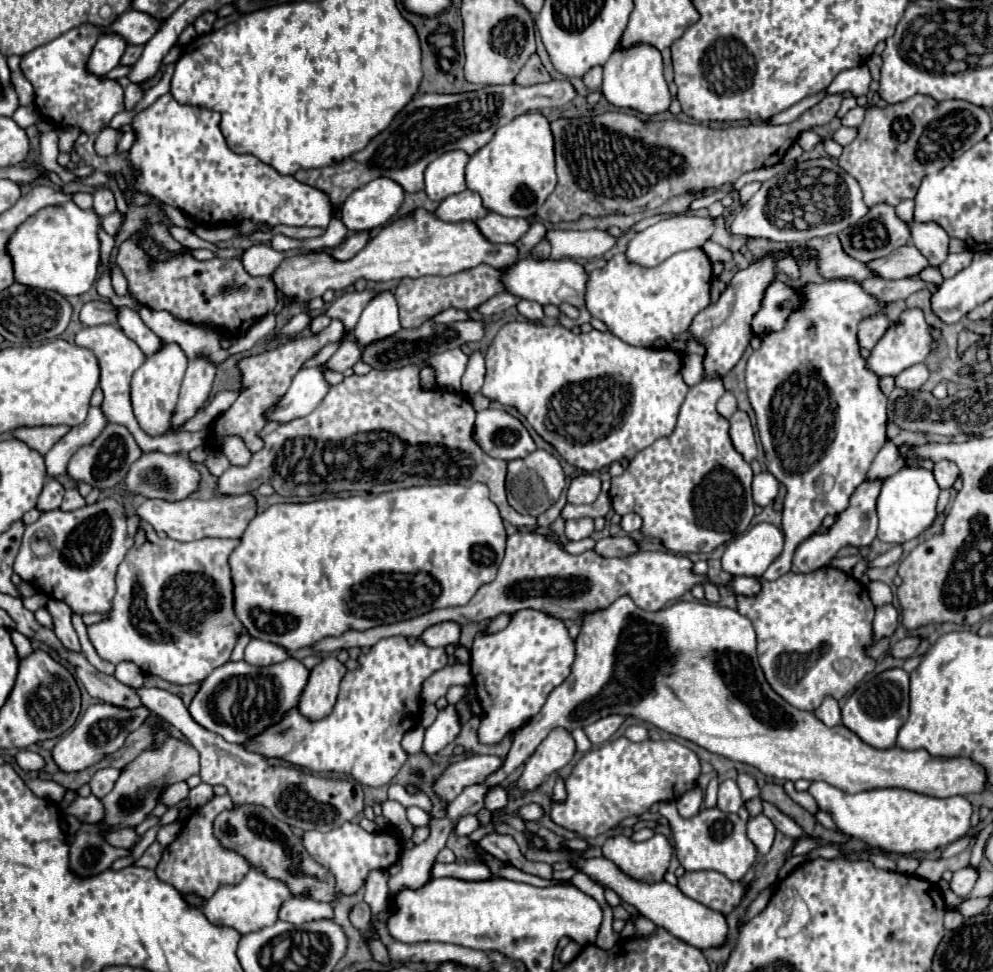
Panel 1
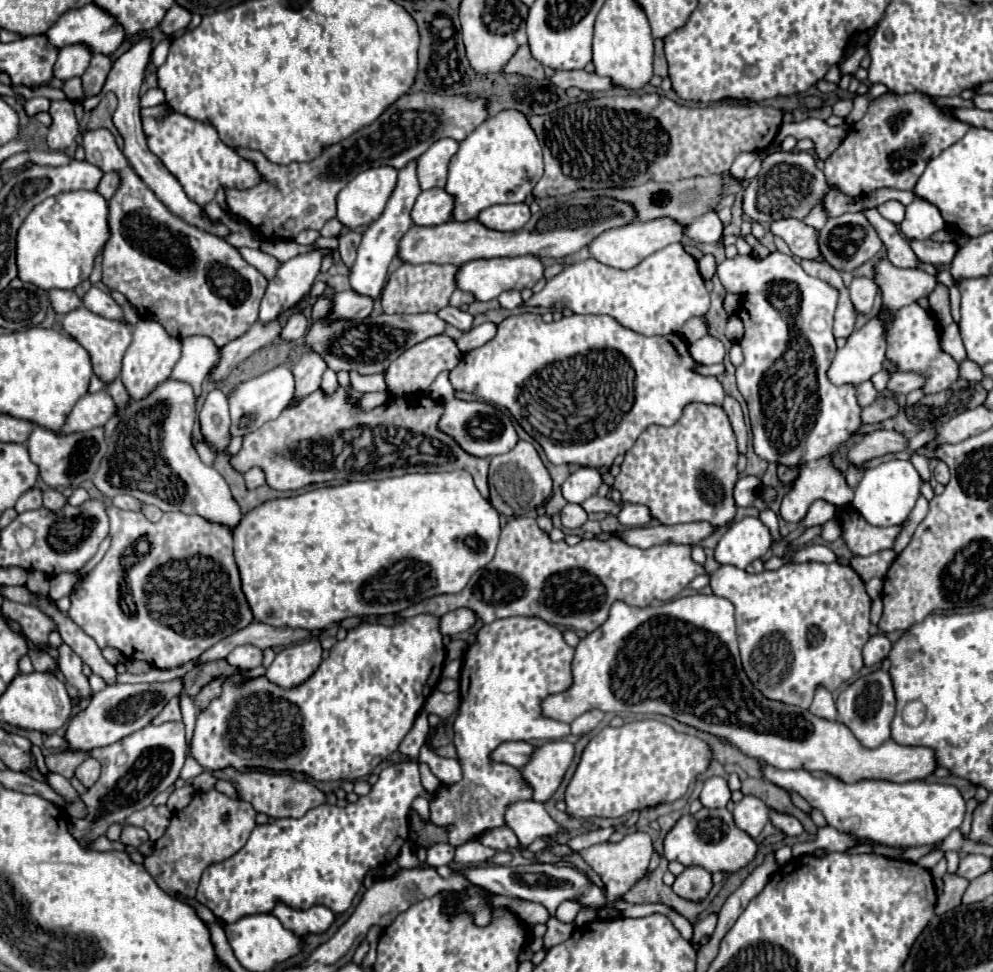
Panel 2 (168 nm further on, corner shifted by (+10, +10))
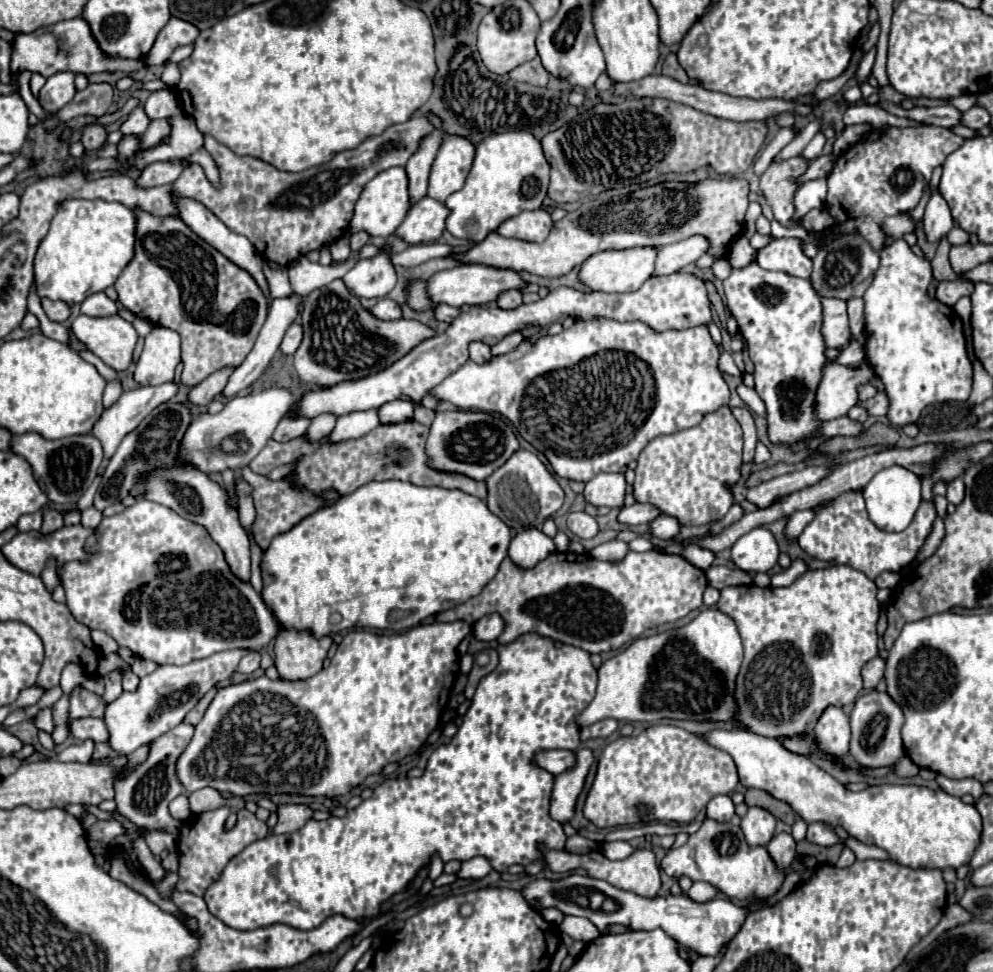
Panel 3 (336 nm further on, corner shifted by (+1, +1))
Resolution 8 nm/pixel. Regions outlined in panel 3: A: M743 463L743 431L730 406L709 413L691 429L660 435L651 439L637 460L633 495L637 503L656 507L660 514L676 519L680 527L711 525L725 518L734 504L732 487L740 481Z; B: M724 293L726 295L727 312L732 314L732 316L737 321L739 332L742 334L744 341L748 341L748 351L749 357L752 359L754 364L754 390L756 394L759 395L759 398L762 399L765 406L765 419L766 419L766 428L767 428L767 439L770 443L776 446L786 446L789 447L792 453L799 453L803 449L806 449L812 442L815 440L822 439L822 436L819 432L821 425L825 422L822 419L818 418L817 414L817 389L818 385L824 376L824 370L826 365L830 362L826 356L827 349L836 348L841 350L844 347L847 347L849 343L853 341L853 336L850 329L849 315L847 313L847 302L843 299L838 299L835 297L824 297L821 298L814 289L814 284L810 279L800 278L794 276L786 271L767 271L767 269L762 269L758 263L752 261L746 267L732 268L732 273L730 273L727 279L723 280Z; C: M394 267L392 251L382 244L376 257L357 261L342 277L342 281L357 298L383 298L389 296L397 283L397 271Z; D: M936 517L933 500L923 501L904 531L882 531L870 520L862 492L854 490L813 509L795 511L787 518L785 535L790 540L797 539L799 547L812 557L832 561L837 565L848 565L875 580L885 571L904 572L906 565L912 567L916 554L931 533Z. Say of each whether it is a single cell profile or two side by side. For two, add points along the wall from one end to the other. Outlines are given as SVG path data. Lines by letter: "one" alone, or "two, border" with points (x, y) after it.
A: one
B: two, border (822, 298), (821, 304), (824, 313), (821, 333), (828, 347)
C: one
D: two, border (814, 508), (815, 514), (813, 518), (799, 533), (797, 538)

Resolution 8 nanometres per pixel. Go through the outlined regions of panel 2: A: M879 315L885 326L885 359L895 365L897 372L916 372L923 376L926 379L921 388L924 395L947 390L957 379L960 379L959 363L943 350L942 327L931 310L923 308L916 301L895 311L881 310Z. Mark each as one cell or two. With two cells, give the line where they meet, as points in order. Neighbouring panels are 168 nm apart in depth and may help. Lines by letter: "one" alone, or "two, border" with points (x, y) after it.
A: one

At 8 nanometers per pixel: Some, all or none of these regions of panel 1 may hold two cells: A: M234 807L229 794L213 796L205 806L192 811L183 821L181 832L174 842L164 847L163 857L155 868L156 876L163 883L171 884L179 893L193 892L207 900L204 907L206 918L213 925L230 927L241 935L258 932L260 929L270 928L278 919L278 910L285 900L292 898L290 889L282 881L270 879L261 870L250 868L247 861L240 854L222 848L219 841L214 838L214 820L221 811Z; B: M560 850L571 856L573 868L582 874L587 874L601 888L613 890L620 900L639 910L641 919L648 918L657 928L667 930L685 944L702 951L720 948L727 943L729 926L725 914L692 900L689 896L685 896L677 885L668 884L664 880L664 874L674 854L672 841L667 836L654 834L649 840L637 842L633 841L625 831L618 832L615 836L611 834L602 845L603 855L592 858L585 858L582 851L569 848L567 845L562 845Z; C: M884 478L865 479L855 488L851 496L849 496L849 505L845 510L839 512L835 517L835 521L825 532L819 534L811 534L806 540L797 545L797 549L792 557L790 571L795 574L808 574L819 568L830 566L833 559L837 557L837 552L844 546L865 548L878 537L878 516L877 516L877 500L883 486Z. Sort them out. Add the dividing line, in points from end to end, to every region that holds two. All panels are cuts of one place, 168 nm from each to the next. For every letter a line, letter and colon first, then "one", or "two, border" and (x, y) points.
A: two, border (250, 868), (238, 883), (223, 884), (207, 900)
B: two, border (602, 856), (604, 855), (622, 871), (637, 879), (647, 882), (663, 879)
C: one

